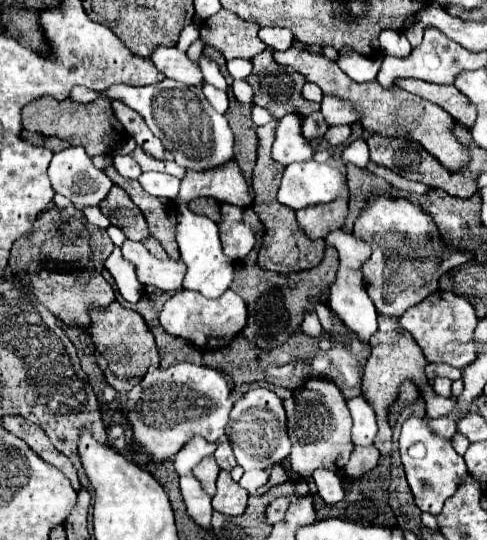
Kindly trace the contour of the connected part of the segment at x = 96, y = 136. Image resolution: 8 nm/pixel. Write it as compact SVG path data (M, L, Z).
M36 98L30 104L22 108L22 126L24 130L30 132L40 132L44 136L58 136L72 146L82 146L88 156L98 156L98 154L110 154L110 148L114 140L124 138L124 130L120 122L116 120L110 100L108 98L98 98L90 104L80 104L70 98L58 102L56 98Z

